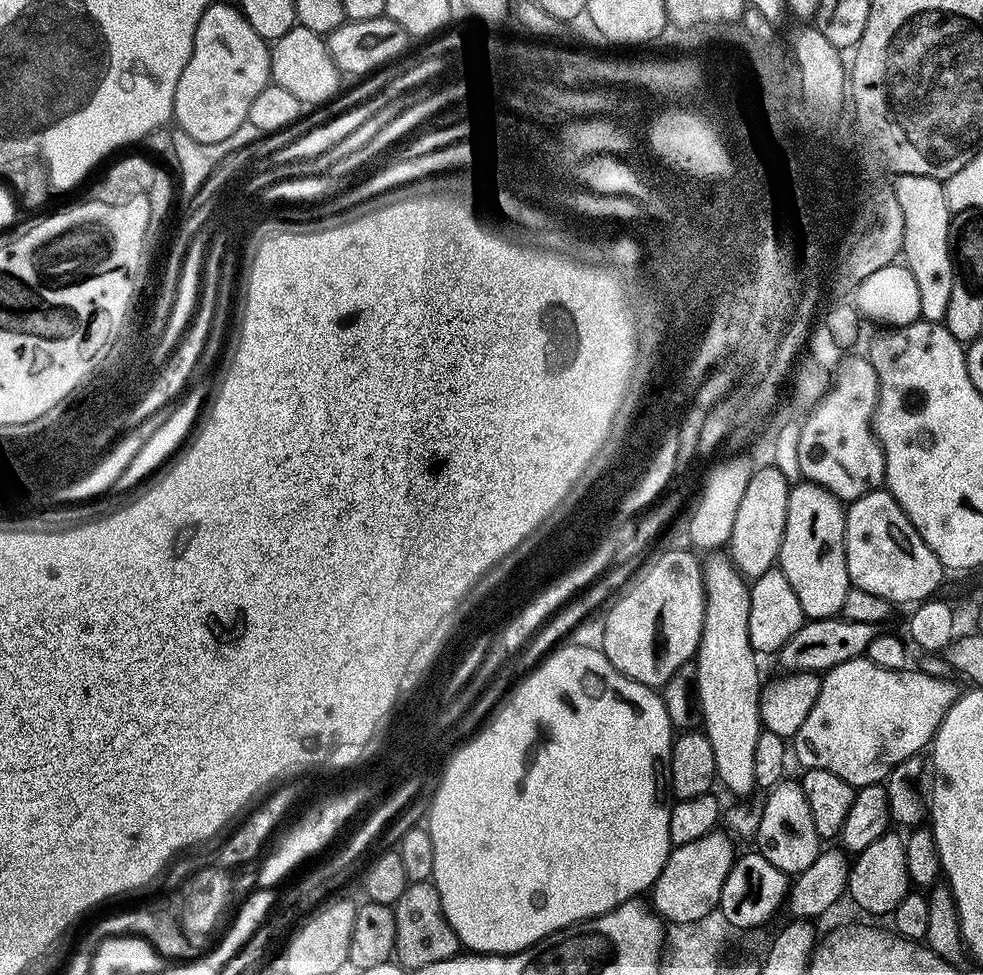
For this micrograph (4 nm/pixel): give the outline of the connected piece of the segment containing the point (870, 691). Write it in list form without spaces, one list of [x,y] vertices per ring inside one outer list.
[[[869,658],[828,669],[820,681],[814,710],[796,731],[795,763],[797,760],[804,770],[830,770],[855,789],[887,781],[898,762],[921,755],[931,745],[944,715],[958,699],[951,682],[917,670],[886,669]]]

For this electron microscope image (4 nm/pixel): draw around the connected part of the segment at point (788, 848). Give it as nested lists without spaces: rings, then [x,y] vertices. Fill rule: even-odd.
[[[785,778],[763,797],[761,825],[754,839],[755,847],[764,855],[767,862],[787,874],[806,870],[814,858],[822,851],[822,838],[814,830],[814,814],[810,814],[810,802],[795,779]]]

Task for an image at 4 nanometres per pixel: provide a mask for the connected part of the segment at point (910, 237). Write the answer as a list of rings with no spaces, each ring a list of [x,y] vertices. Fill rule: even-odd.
[[[902,175],[897,177],[895,192],[904,213],[902,256],[918,283],[921,317],[933,322],[943,321],[956,279],[956,266],[951,253],[952,211],[947,204],[943,183],[922,178],[921,175]],[[904,188],[908,188],[908,192],[904,192]]]

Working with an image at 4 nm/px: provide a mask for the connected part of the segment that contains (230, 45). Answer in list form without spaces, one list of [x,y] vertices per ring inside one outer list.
[[[209,3],[198,18],[192,53],[174,90],[172,115],[175,123],[180,123],[179,131],[203,144],[230,138],[238,126],[246,123],[251,103],[270,84],[271,74],[269,41],[254,34],[254,26],[246,22],[235,3]]]

